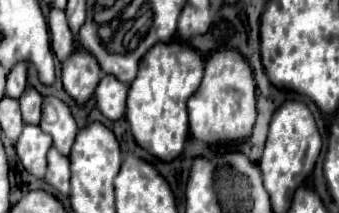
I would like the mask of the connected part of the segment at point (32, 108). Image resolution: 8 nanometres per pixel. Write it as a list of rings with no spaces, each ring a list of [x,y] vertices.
[[[27,86],[23,96],[19,98],[21,102],[21,112],[23,112],[23,120],[27,124],[39,124],[39,114],[41,114],[41,94],[33,88]]]

